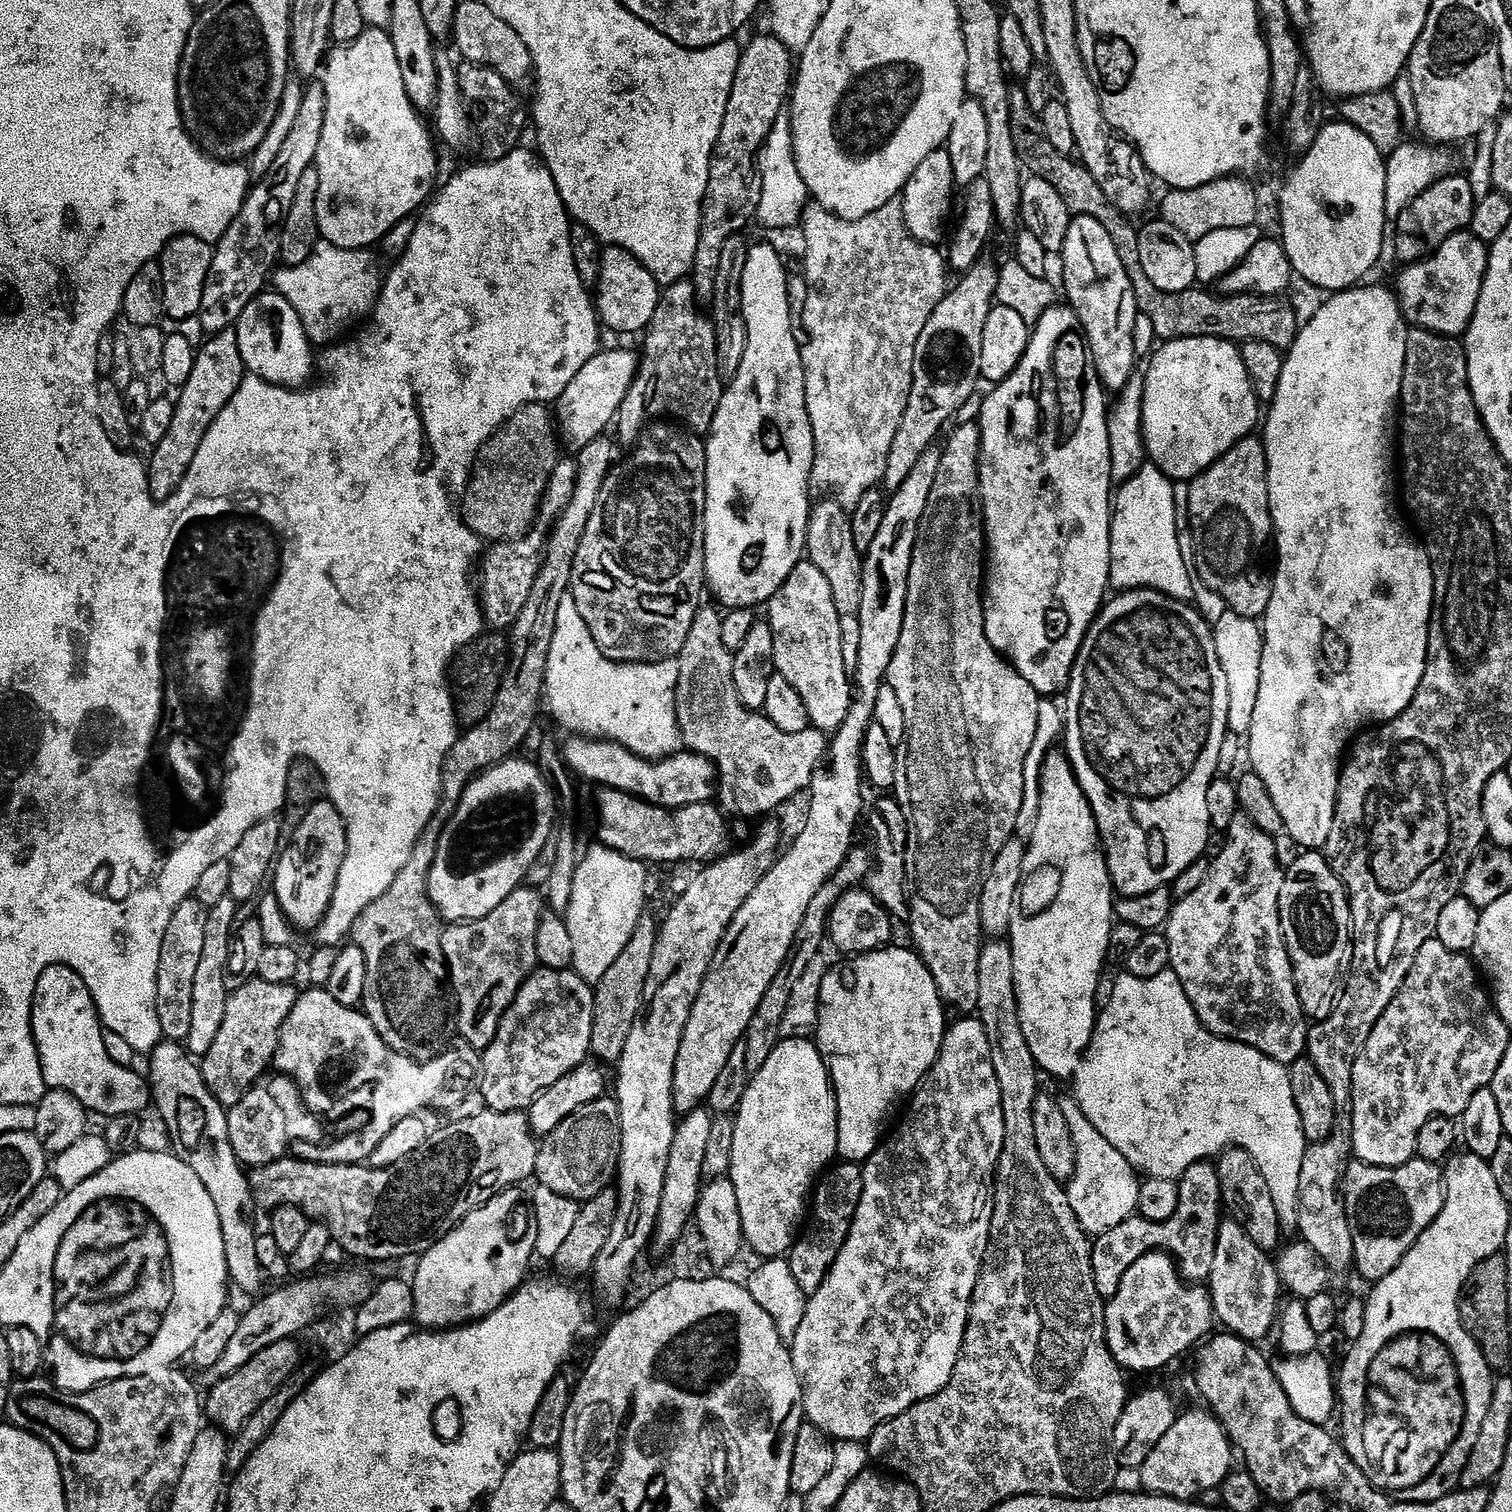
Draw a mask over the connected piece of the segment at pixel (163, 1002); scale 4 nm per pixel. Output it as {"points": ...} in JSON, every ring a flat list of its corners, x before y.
{"points":[[194,898,181,900,180,905,172,909,170,926,166,926,166,938,162,942,162,958,158,962,158,1022,162,1026,164,1040,187,1041,190,1034,191,1010,194,1007,194,977,198,971,198,962,202,959,202,946,206,943,206,918,208,909]]}

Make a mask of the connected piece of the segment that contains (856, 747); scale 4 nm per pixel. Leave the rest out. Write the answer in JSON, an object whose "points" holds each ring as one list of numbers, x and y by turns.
{"points":[[931,446,918,458,914,470,906,474,906,482,902,482,902,486,898,486,898,490,887,497,889,500,884,508,884,517,868,548,866,544,862,556,864,577,858,666,854,670,855,696,846,720,831,737,824,760,812,775,808,817,796,841,783,849,771,870,758,882,754,894,746,898,725,930,722,942,710,962,710,970,686,1022,682,1046,678,1046,672,1087,672,1106,677,1113,693,1112,707,1101,718,1074,729,1061,730,1052,737,1043,743,1041,750,1026,750,1018,754,1018,754,1010,758,1010,758,1002,762,1002,762,994,766,994,770,982,774,982,774,974,778,974,788,959,798,934,798,926,802,924,802,918,806,918,806,909,810,902,814,902,814,894,818,894,818,890,831,881,836,871,844,865,848,853,853,851,852,835,856,832,860,807,864,804,860,797,864,734,874,722,876,699,881,688,885,687,888,667,896,651,902,648,910,562,926,502,930,502,930,490,934,490,940,454,939,447]]}

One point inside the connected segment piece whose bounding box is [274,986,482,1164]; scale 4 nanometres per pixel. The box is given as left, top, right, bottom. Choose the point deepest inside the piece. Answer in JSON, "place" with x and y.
{"place":[350,1079]}

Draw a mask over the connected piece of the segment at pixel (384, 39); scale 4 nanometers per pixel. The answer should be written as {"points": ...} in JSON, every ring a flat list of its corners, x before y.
{"points":[[368,28,354,43,333,47,322,72,322,83,326,94,326,118,322,126,322,142,318,142,318,154,314,165,318,170,316,213,318,214,320,240,339,248,368,250,373,247,371,244,379,245,401,219,413,215,433,195,434,189,437,187,436,175,440,172,440,164,436,161,436,148,432,145,434,136,429,125,428,128,424,125,424,120,420,117,423,115,412,105,410,94,406,92,406,82,402,82,402,66,398,66,398,54,394,54,394,42,388,36,387,31]]}

